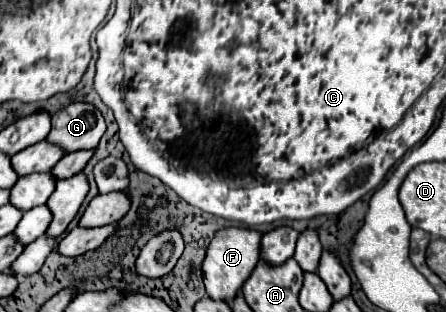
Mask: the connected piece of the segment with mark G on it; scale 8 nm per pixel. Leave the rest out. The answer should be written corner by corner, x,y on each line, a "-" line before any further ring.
71,103
51,117
51,131
45,137
45,141
59,145
63,153
73,153
81,149
95,149
103,133
105,133
103,115
91,103

